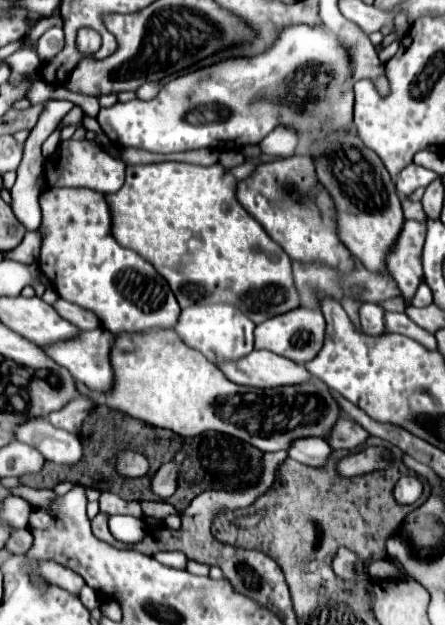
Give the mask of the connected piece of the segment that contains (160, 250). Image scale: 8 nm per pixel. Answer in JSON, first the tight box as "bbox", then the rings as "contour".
{"bbox":[106,163,300,325],"contour":[[[190,163],[128,165],[122,189],[106,197],[112,207],[112,233],[116,241],[154,263],[156,271],[160,271],[174,291],[180,307],[190,307],[194,303],[232,303],[258,325],[272,315],[292,311],[300,305],[300,297],[294,287],[290,257],[238,203],[236,185],[238,179],[220,163],[210,167]]]}

